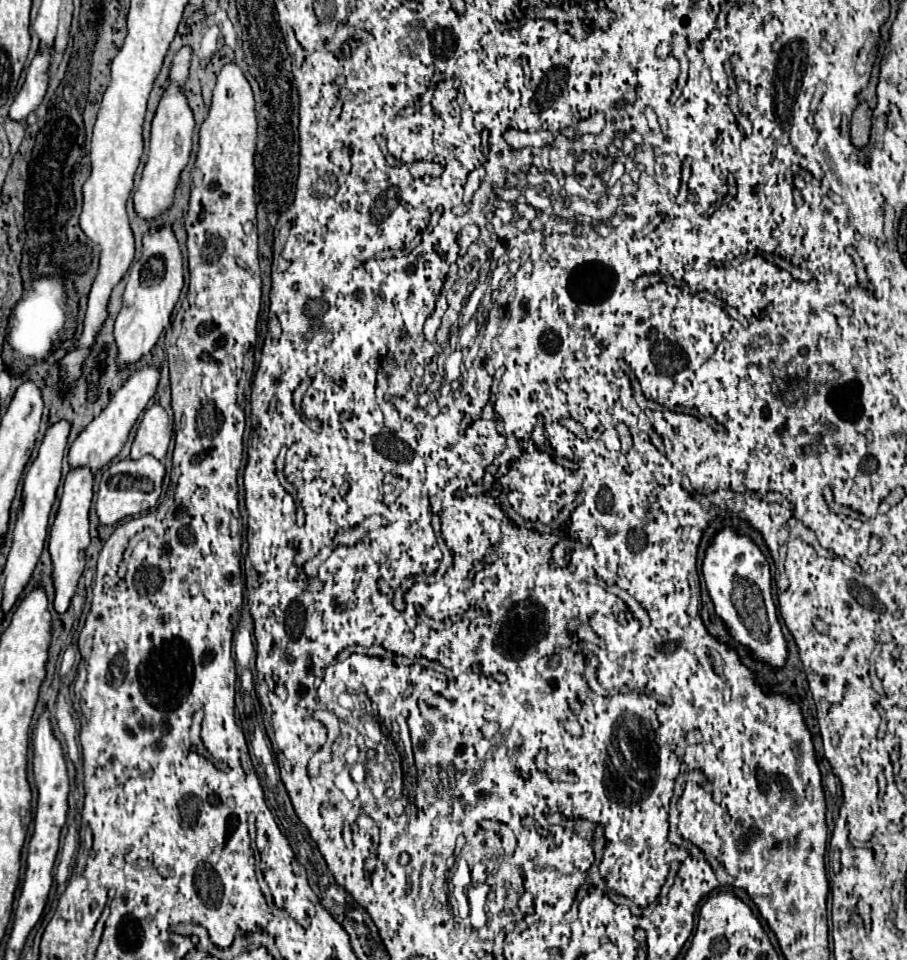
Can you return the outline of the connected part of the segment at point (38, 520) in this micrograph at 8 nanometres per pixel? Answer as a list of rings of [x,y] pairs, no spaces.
[[[59,420],[55,422],[47,432],[45,438],[39,446],[39,454],[33,460],[31,468],[25,474],[25,482],[23,482],[23,506],[17,514],[17,522],[15,522],[15,530],[13,530],[13,544],[7,556],[7,564],[5,564],[5,590],[3,590],[3,610],[9,612],[17,600],[17,596],[23,592],[23,588],[27,586],[33,568],[39,560],[39,554],[45,546],[45,538],[47,538],[47,520],[51,514],[51,506],[55,502],[55,494],[57,494],[57,486],[61,480],[61,462],[63,456],[67,452],[67,438],[71,432],[71,422],[69,420]]]

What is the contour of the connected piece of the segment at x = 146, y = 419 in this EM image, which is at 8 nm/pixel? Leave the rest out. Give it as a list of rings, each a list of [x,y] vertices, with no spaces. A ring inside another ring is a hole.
[[[153,404],[145,410],[143,420],[137,428],[137,434],[131,446],[131,458],[139,460],[141,456],[151,454],[161,460],[167,454],[169,442],[171,442],[169,416],[159,404]]]

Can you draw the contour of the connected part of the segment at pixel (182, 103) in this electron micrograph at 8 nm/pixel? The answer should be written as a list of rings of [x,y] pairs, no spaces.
[[[183,46],[181,50],[177,50],[177,54],[171,62],[171,70],[169,70],[169,80],[167,80],[169,84],[167,84],[167,88],[163,88],[163,96],[159,100],[159,106],[157,106],[157,112],[155,112],[155,118],[151,124],[149,158],[147,158],[147,164],[145,164],[143,176],[141,176],[141,184],[133,196],[137,214],[143,218],[149,218],[149,220],[157,218],[159,214],[163,214],[171,206],[173,192],[179,182],[179,174],[189,162],[195,118],[193,118],[193,112],[187,104],[187,96],[185,96],[183,88],[189,78],[191,54],[193,54],[193,50],[189,46]]]

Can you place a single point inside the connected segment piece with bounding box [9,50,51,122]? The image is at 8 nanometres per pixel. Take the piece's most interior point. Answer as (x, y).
(29, 97)

